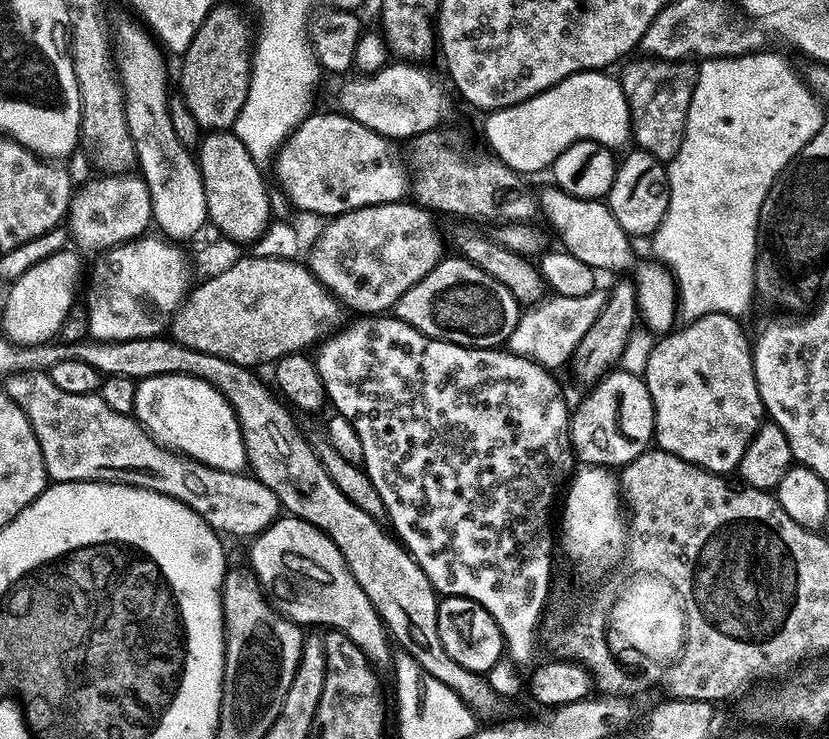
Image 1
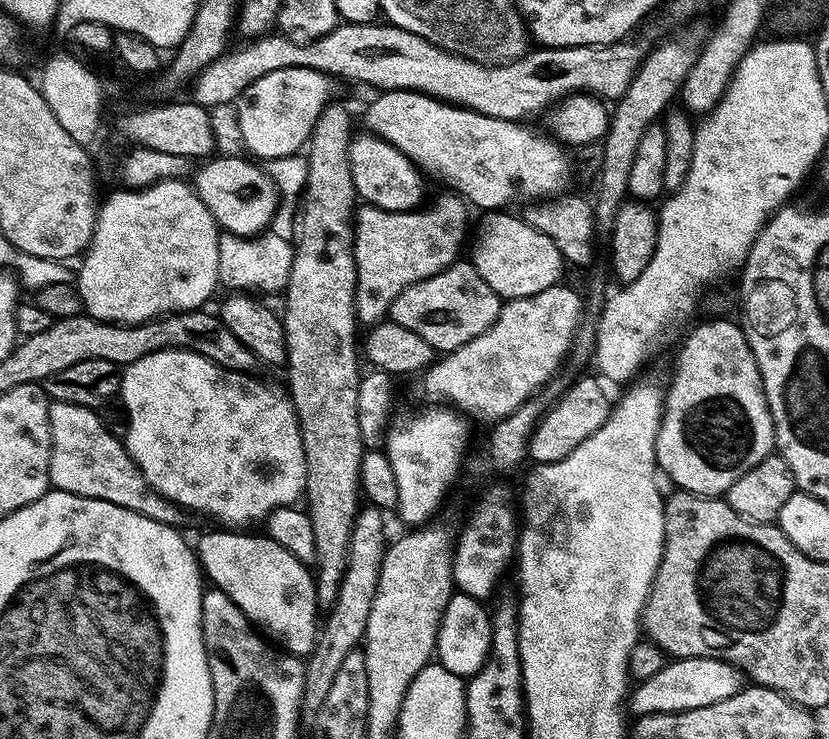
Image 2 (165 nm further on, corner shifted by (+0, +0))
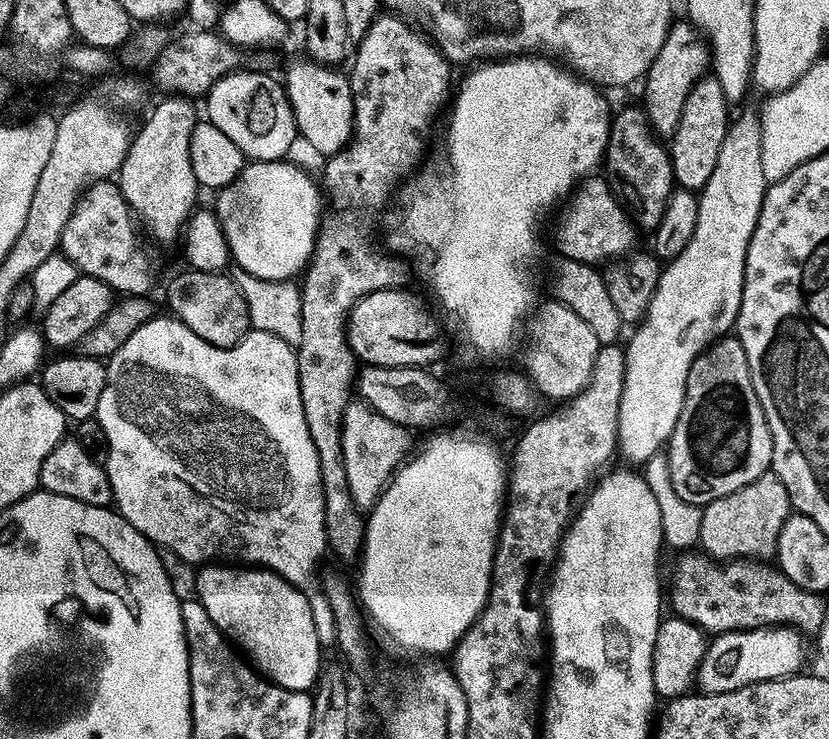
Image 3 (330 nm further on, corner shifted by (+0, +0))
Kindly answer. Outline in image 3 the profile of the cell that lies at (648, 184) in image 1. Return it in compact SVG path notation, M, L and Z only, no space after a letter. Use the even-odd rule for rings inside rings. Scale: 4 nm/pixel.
M673 23L668 29L668 37L662 42L662 50L658 50L658 58L648 68L648 74L642 81L644 101L642 107L648 115L648 124L660 138L671 138L678 126L678 118L682 114L682 106L686 102L686 94L700 77L710 68L710 48L705 37L691 23Z

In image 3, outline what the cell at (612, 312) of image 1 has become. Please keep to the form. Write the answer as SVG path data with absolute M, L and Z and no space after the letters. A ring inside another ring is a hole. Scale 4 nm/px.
M643 107L624 108L617 116L615 113L611 117L602 172L617 202L640 230L656 229L658 222L662 222L666 202L674 191L672 158L669 149L659 143L663 144L649 126L648 115L644 113Z

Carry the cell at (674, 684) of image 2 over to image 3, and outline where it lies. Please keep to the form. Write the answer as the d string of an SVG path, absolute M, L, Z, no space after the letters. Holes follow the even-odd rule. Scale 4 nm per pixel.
M765 626L762 628L738 628L734 632L721 632L711 637L704 649L704 657L696 671L695 687L703 694L726 694L742 686L757 684L763 680L777 680L783 676L795 676L804 664L804 640L791 626Z

